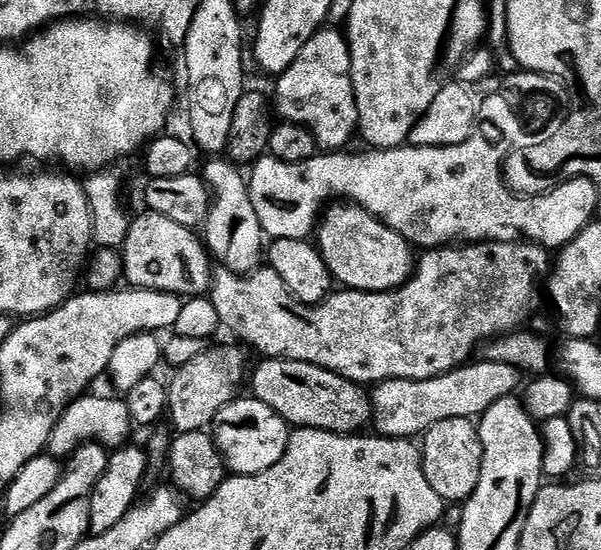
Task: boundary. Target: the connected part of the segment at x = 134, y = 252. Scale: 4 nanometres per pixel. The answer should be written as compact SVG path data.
M142 211L128 227L127 239L120 248L124 277L133 288L155 289L189 299L209 294L216 272L215 262L205 240L195 230L180 227L165 215Z

